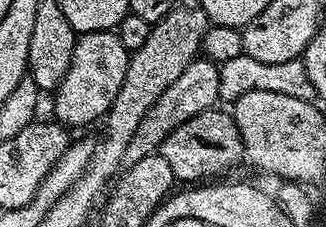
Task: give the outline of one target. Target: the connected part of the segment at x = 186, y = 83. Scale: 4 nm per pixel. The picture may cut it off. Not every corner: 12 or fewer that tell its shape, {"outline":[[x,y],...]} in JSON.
{"outline":[[191,61],[145,111],[122,164],[159,153],[193,115],[216,108],[219,65]]}

